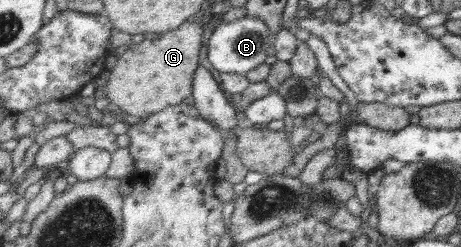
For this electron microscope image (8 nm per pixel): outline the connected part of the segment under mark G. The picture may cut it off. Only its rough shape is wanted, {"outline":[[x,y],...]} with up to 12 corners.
{"outline":[[205,29],[137,39],[111,71],[112,105],[148,118],[192,97]]}

